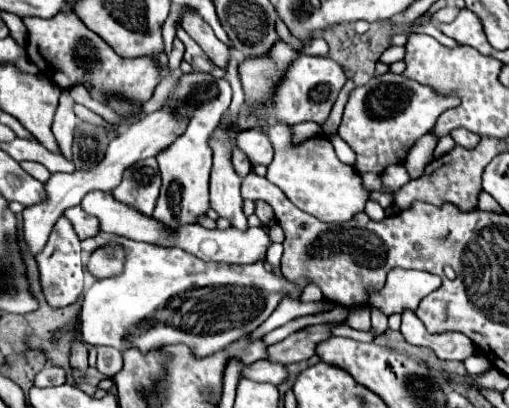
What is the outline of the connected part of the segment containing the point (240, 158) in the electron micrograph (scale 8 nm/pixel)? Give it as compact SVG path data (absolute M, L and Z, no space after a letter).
M235 149L235 153L233 153L233 165L235 165L235 171L237 171L241 177L245 177L247 173L253 171L253 165L251 165L249 157L247 157L241 149Z

